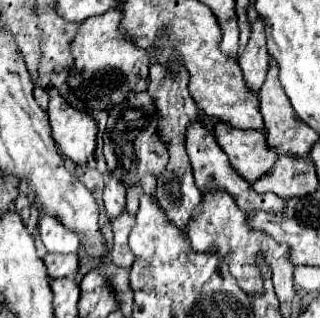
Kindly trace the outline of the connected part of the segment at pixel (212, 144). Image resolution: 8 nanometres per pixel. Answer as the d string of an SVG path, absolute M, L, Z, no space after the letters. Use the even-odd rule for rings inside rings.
M201 120L201 124L197 124L197 128L189 128L189 136L187 136L187 154L189 154L189 160L191 160L191 166L193 166L193 176L195 176L195 184L201 192L213 192L213 190L221 190L221 192L227 192L233 196L233 200L237 202L237 206L251 214L251 212L283 212L285 210L285 200L275 196L275 194L261 194L257 196L251 188L251 184L247 184L229 164L225 152L217 146L217 142L213 140L213 134L205 128L205 122Z

